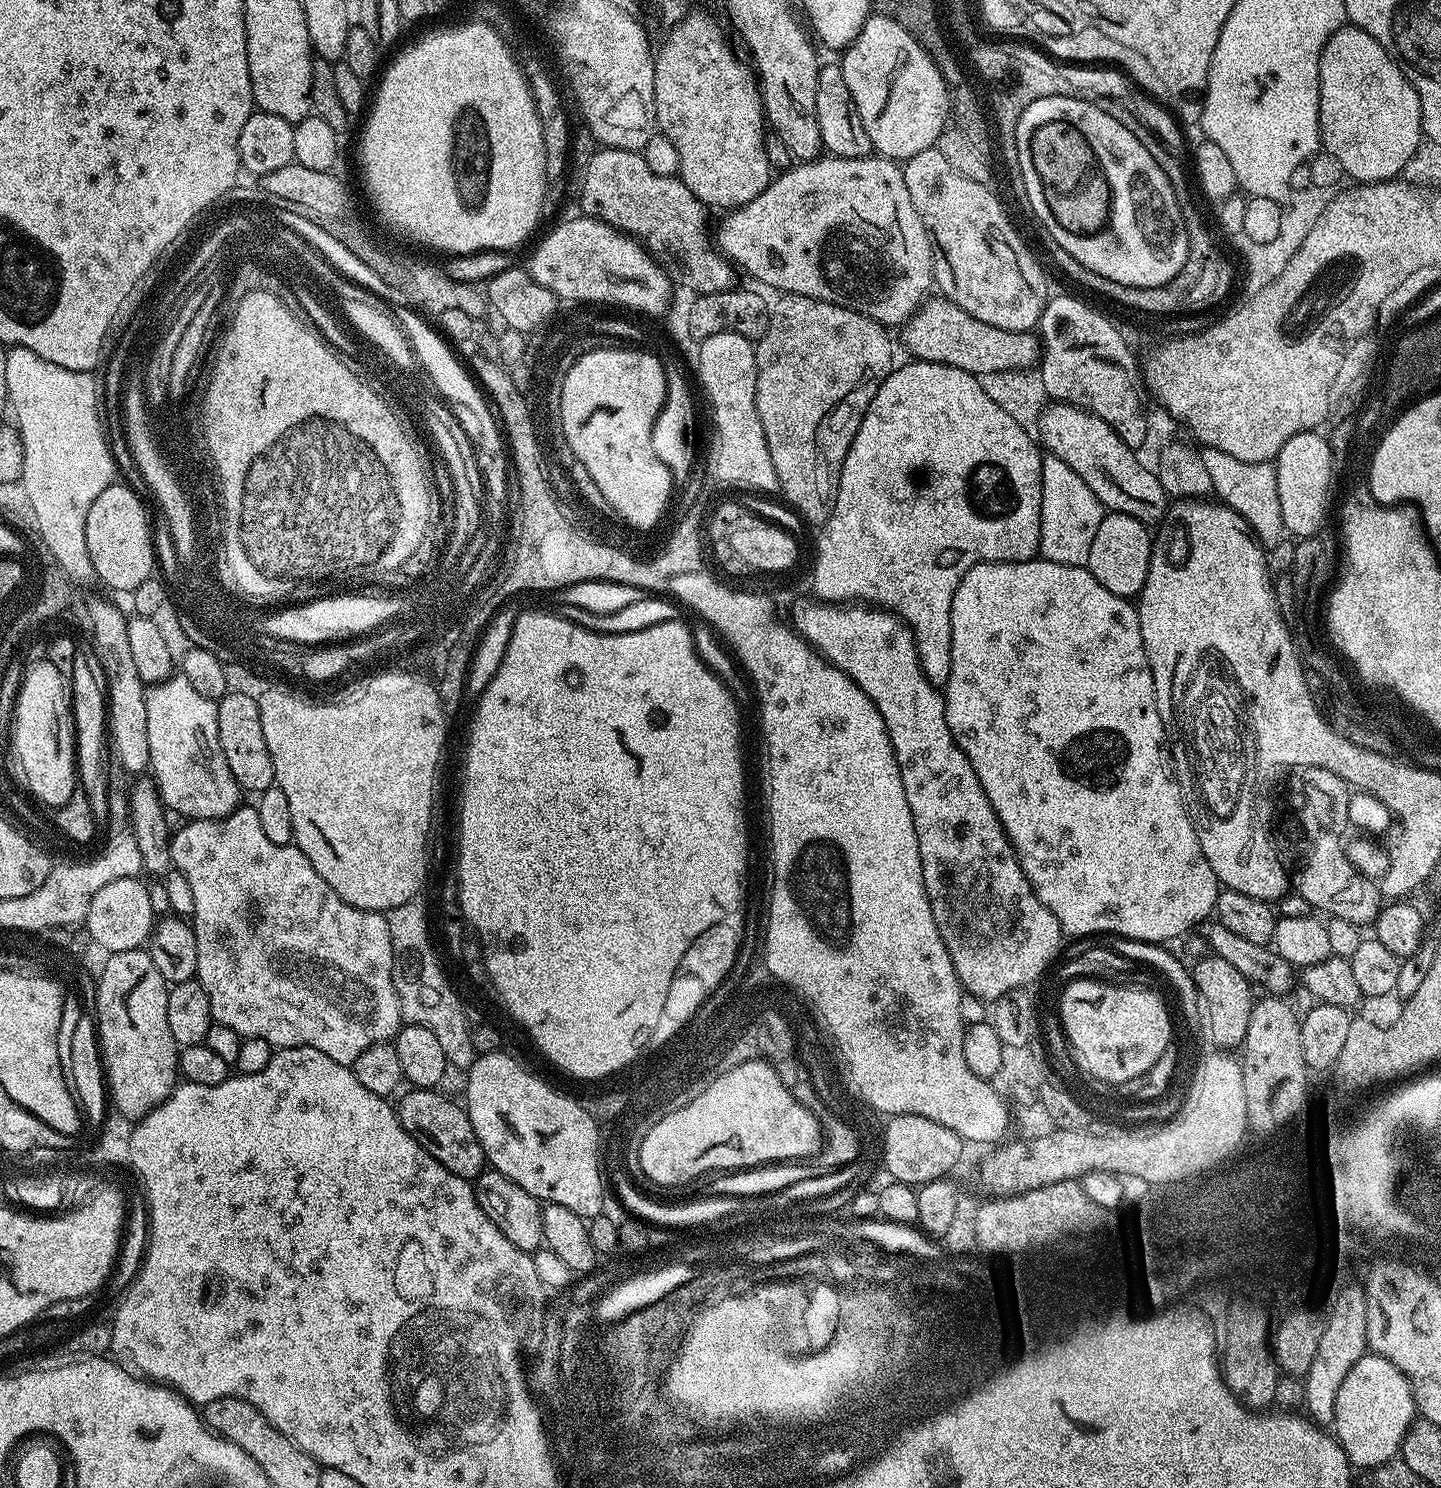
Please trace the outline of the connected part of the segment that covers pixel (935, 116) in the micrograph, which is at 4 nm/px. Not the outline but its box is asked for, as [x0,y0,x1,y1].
[838,14,950,162]

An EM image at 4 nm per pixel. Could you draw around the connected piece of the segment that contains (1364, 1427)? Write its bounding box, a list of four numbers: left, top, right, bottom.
[1334,1354,1417,1470]

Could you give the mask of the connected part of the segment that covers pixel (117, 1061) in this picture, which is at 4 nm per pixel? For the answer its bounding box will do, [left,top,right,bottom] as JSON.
[95,947,180,1122]

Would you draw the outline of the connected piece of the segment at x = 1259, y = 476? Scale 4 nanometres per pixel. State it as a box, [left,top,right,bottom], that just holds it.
[1200,448,1285,548]

